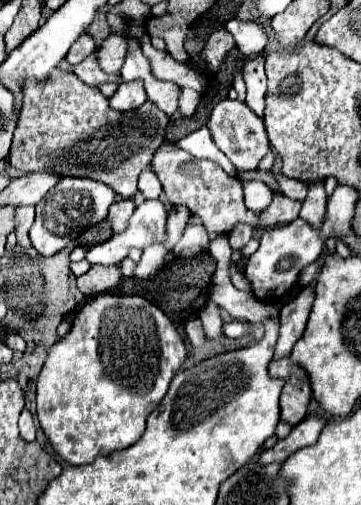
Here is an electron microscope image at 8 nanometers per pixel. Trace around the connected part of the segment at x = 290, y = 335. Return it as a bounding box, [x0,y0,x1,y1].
[274,287,314,359]

